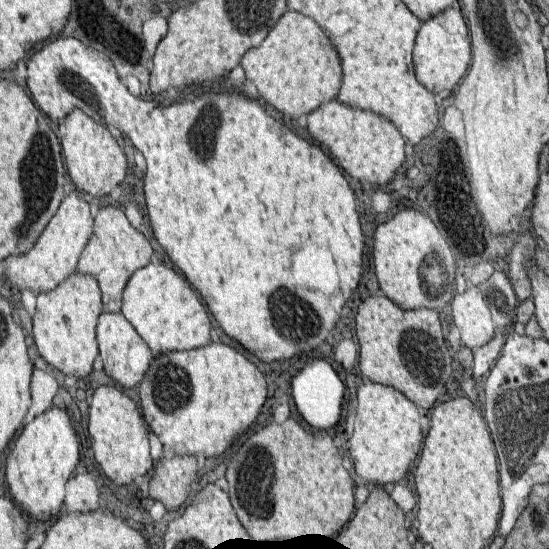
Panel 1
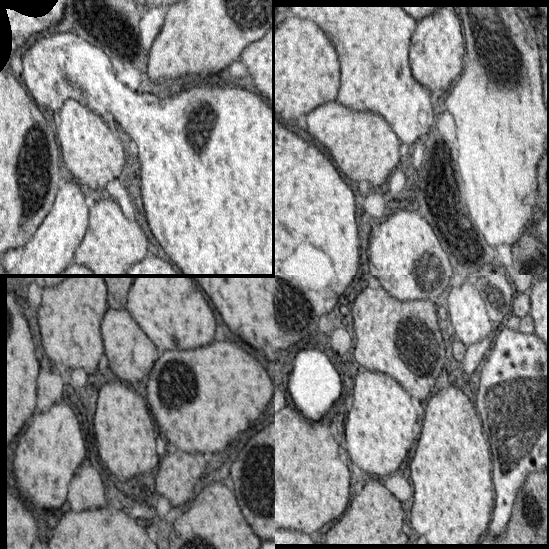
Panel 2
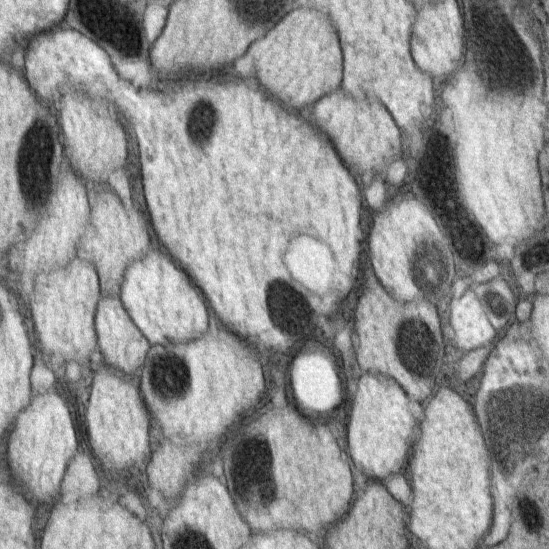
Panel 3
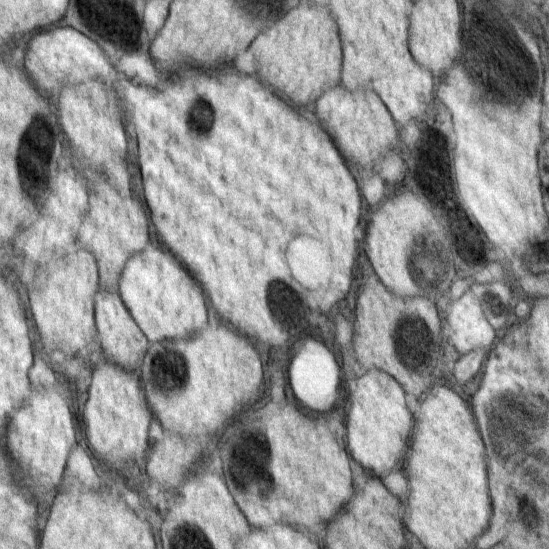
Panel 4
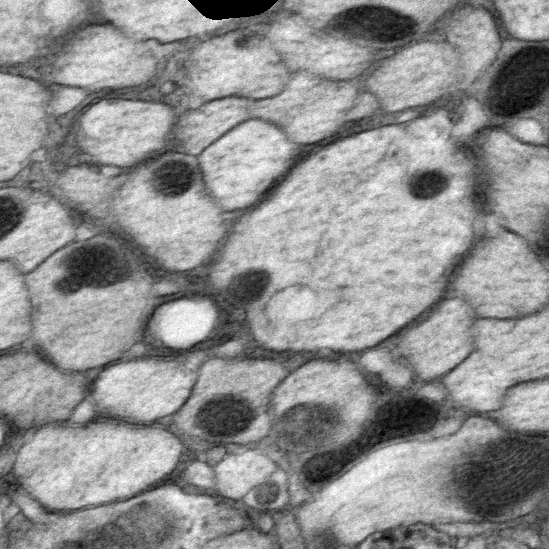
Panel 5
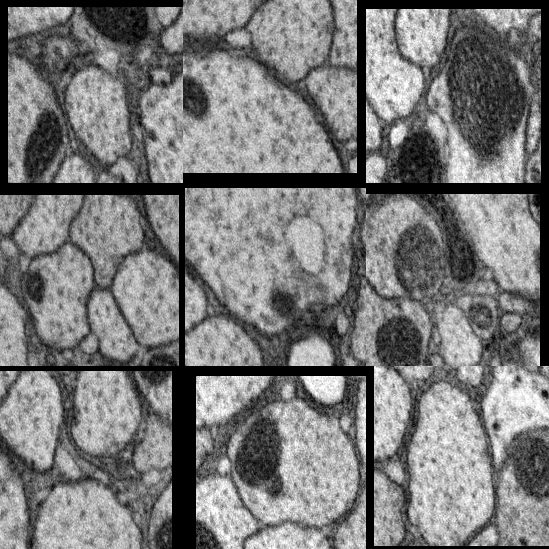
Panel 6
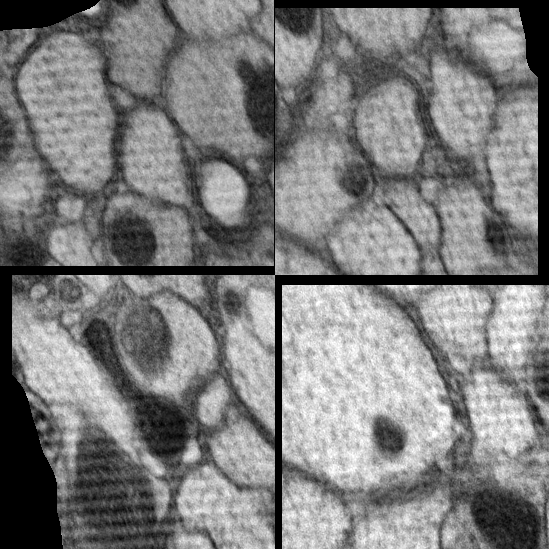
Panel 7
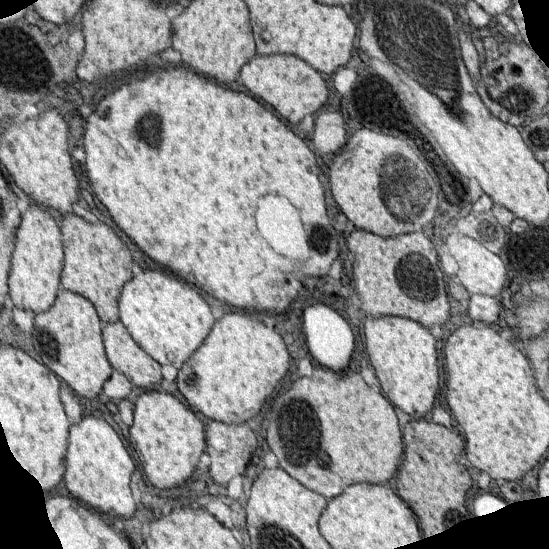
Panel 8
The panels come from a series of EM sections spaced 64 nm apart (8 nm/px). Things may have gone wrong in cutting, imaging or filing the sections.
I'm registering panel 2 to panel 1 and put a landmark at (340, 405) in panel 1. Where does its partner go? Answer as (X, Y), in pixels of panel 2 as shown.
(337, 399)

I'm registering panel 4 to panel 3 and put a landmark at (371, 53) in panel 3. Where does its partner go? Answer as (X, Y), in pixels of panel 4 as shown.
(371, 53)

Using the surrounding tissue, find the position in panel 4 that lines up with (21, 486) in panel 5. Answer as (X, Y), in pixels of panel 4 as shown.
(459, 548)

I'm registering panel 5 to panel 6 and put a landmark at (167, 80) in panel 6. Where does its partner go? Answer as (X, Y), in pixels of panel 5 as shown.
(463, 139)

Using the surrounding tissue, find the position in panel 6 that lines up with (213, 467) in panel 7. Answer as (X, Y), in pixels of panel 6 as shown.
(379, 111)

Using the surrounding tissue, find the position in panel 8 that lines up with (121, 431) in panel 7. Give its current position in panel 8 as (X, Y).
(418, 97)

